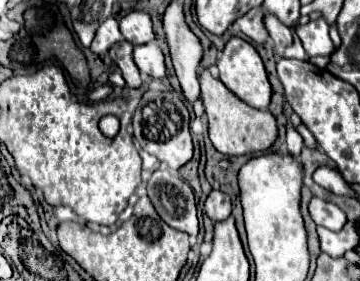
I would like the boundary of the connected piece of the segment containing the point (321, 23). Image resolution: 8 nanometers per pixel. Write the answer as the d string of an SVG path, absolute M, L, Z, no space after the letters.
M313 20L297 28L297 36L309 56L331 56L335 46L329 38L329 24L325 20Z

